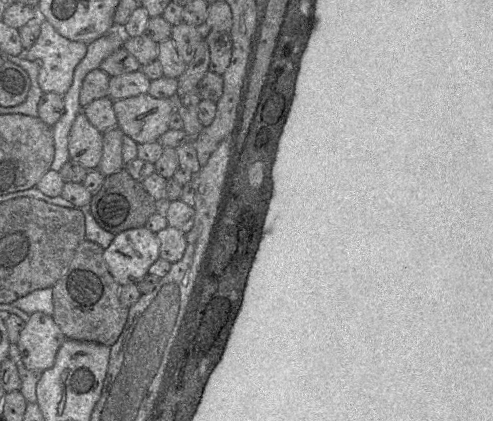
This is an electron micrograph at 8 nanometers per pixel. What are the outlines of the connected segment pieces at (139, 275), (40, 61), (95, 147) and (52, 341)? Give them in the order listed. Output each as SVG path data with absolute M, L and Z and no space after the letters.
M146 227L117 234L104 250L108 270L120 286L139 282L159 258L157 234Z
M41 19L40 34L24 56L38 68L38 83L44 93L54 92L64 96L72 85L74 71L87 53L88 44L70 40L56 31L52 24Z
M81 111L72 124L68 143L69 157L88 171L98 170L103 155L103 133Z
M43 312L31 314L17 342L25 367L38 373L51 368L65 339L53 316Z

